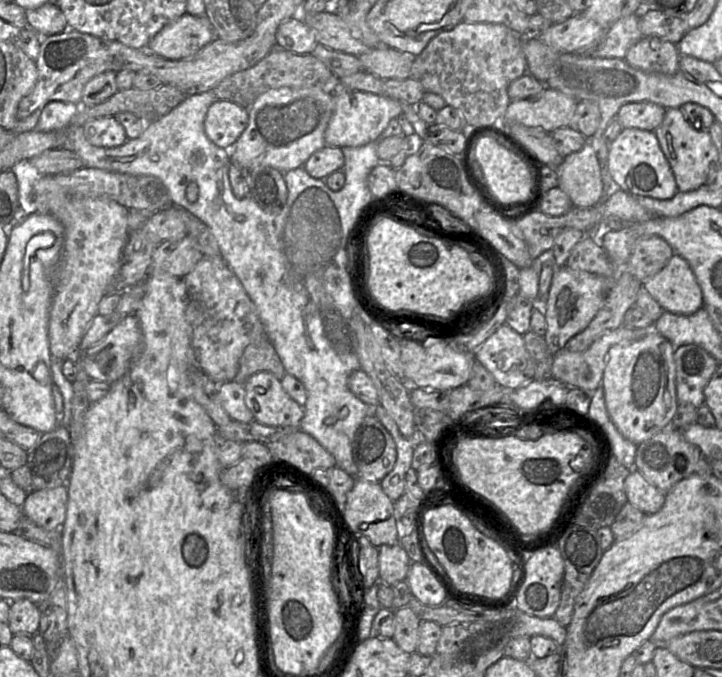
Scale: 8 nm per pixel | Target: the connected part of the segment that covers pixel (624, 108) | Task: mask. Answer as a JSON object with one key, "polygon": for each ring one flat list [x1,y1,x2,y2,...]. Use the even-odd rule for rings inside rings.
{"polygon":[[648,101,623,104,616,115,622,128,654,131,663,121,666,109]]}

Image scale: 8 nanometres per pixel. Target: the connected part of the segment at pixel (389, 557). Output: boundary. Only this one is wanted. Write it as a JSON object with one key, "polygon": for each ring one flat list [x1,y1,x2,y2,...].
{"polygon":[[400,544,379,547,380,580,389,585,406,580,410,571,411,559]]}

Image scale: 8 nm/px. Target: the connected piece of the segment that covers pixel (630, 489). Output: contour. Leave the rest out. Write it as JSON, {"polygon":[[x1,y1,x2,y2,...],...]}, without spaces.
{"polygon":[[631,470,625,480,627,501,644,514,658,512,665,502,666,493,651,485,639,471]]}

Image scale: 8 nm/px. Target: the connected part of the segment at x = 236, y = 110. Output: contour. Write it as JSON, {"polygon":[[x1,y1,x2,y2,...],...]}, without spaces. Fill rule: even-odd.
{"polygon":[[216,100,211,104,204,121,207,137,217,146,231,149,249,120,248,109,227,100]]}

